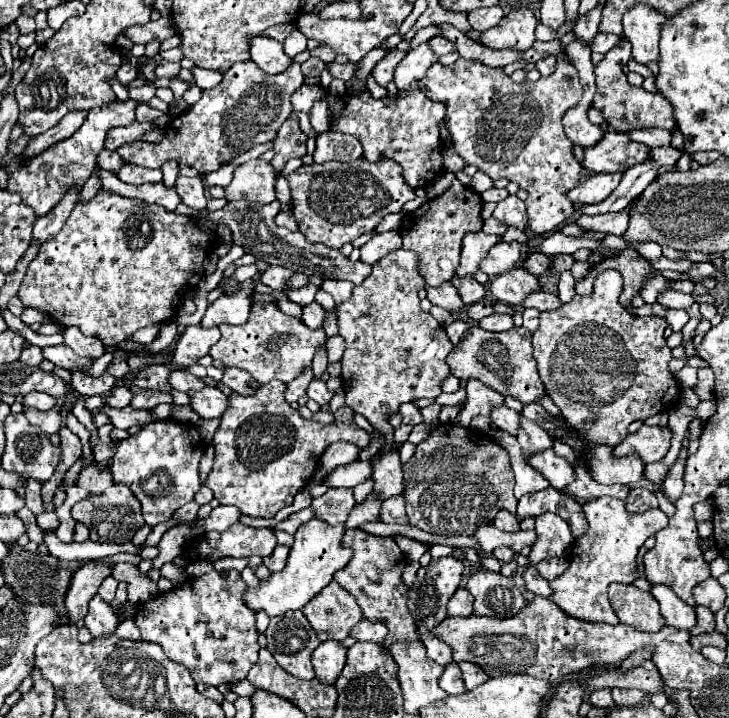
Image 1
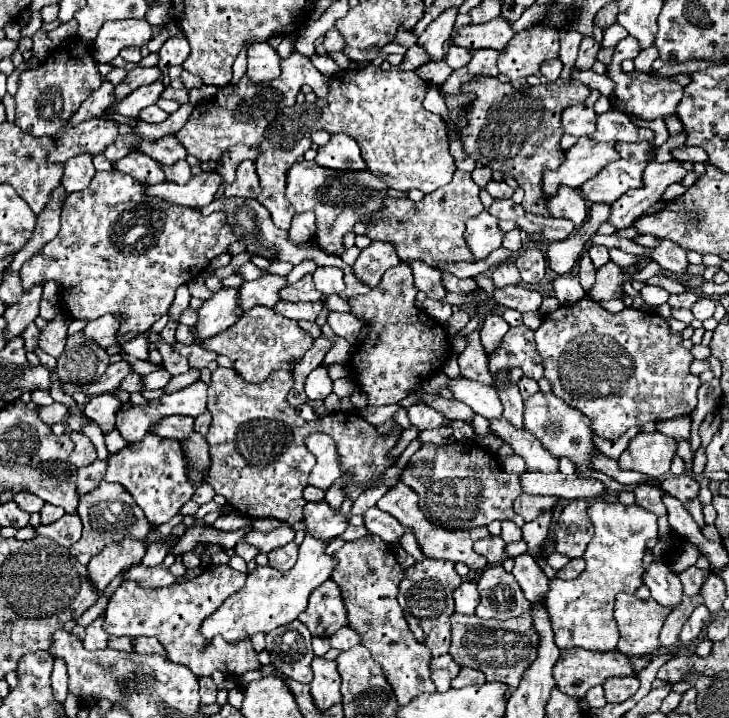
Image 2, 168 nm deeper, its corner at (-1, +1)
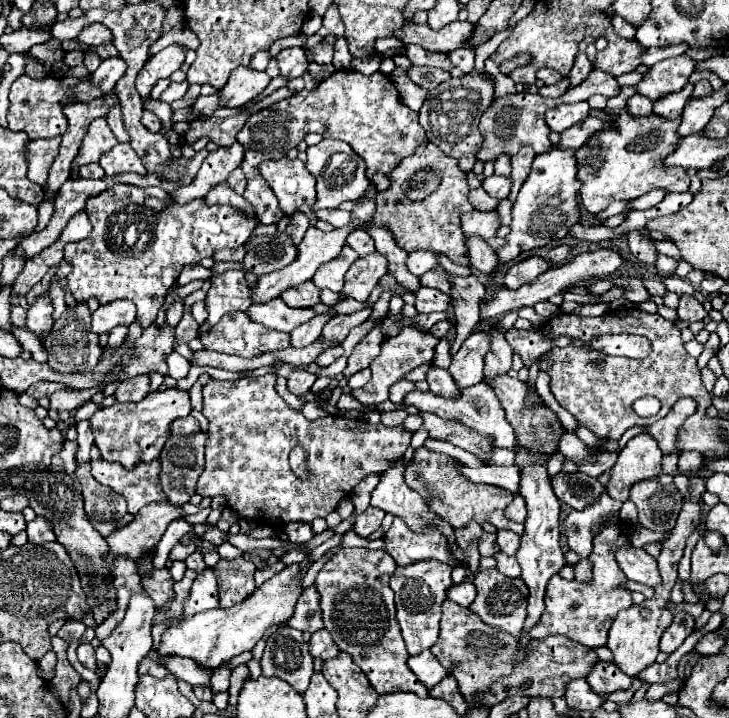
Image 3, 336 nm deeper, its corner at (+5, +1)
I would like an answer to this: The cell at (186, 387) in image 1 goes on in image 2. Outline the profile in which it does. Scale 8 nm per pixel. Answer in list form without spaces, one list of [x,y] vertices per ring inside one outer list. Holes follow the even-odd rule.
[[[164,368],[154,370],[142,378],[142,390],[160,390],[170,382],[170,378],[172,378],[172,374],[168,370],[164,370]]]

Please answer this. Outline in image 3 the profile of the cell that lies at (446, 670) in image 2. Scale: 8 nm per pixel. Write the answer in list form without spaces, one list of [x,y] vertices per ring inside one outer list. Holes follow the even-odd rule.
[[[428,650],[428,652],[420,652],[416,656],[408,658],[408,666],[410,670],[420,678],[420,682],[430,690],[434,688],[448,672],[444,670],[444,666],[438,662],[438,658]]]

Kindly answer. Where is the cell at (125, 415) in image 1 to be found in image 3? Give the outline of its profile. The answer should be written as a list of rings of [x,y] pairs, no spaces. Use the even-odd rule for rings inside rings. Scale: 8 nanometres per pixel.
[[[192,416],[176,418],[176,420],[170,424],[170,434],[192,434],[192,432],[198,432],[198,430],[200,430],[198,420],[192,418]]]

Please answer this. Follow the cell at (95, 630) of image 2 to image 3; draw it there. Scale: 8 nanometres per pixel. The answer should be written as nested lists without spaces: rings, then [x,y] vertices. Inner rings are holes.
[[[82,642],[80,646],[78,646],[78,650],[76,650],[76,654],[78,654],[78,660],[86,666],[86,668],[90,668],[90,670],[96,670],[96,658],[94,658],[94,646],[90,644],[90,642]]]

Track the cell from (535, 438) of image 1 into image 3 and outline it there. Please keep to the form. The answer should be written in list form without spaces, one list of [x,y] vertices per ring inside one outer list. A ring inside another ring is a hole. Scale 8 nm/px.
[[[492,326],[492,348],[486,356],[486,366],[484,366],[484,376],[488,380],[506,374],[512,368],[512,348],[504,340],[504,332]]]

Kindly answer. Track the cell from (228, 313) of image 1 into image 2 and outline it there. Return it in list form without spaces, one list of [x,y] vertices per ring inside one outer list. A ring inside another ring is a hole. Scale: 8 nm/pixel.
[[[264,274],[252,282],[246,282],[240,286],[238,302],[244,310],[250,310],[258,304],[272,308],[280,298],[278,292],[286,288],[286,278],[284,276],[274,276],[274,274]]]

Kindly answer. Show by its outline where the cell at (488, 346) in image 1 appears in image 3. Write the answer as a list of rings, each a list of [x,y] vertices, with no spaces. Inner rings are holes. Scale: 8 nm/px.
[[[512,328],[504,336],[506,336],[506,342],[512,346],[512,350],[522,356],[526,368],[532,364],[532,360],[538,360],[540,354],[544,354],[544,352],[548,352],[548,348],[552,348],[552,340],[548,340],[538,328],[534,328],[534,330]]]

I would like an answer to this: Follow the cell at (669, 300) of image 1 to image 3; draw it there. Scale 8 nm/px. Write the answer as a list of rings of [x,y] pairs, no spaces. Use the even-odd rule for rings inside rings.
[[[628,278],[628,280],[624,282],[624,286],[626,286],[624,298],[628,298],[630,302],[640,304],[640,302],[650,300],[650,292],[644,288],[644,284],[642,284],[640,278]]]

